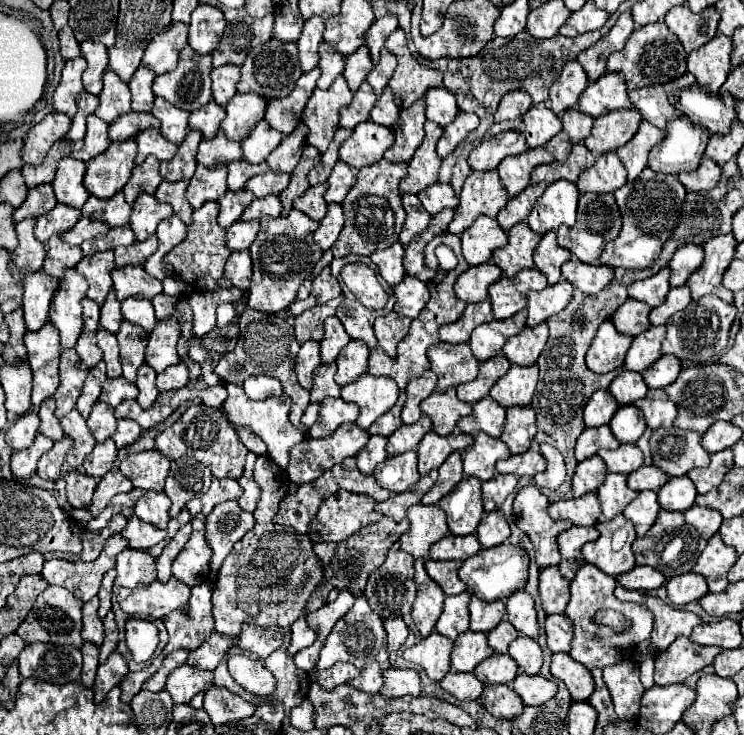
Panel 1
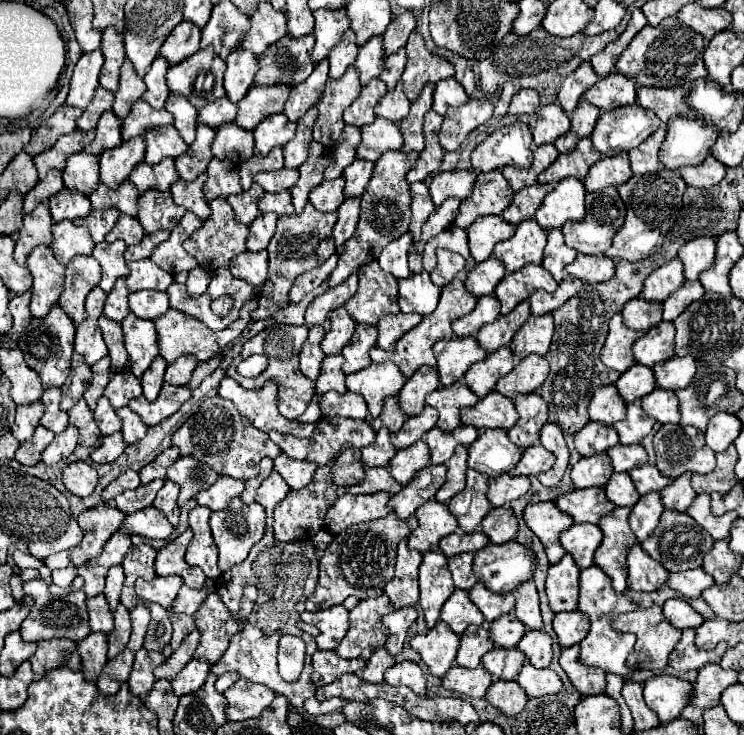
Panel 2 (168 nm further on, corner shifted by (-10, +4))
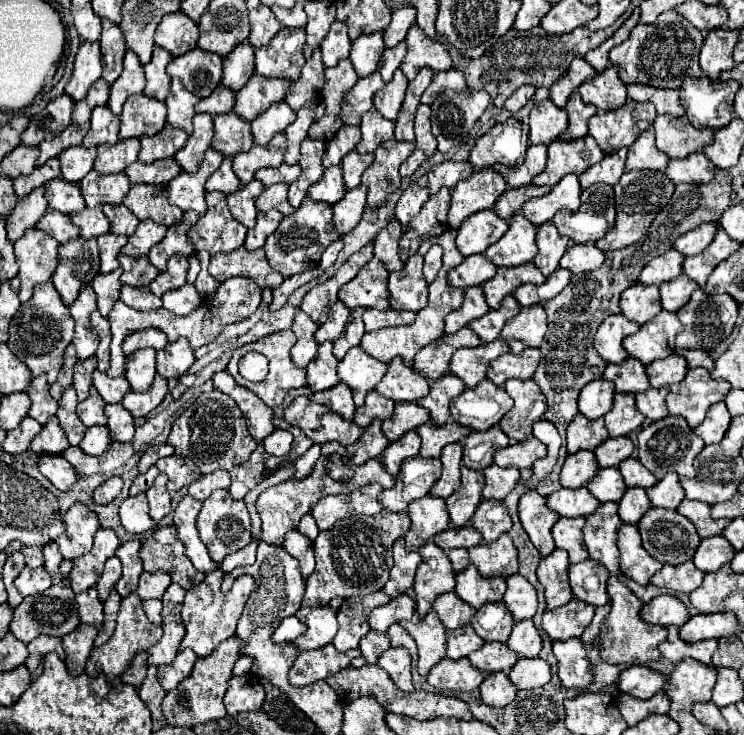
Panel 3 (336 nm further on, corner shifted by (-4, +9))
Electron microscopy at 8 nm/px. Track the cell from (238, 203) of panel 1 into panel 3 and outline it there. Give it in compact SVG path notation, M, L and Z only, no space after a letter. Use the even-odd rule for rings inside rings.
M254 179L248 185L242 185L236 193L228 195L228 209L236 221L240 221L246 227L254 227L256 213L258 213L254 207L254 201L262 193L262 189L264 185Z

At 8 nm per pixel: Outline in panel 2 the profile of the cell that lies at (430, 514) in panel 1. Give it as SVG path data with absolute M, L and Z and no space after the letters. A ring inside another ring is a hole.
M434 498L416 510L416 518L420 524L414 530L414 534L410 534L408 548L418 552L438 550L440 538L452 534L458 528L458 522L450 514L448 506L436 502Z

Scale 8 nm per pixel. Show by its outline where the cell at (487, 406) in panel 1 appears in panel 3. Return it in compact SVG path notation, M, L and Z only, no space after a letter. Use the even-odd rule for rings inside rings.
M484 379L474 389L466 389L462 395L452 399L450 415L456 423L472 427L476 431L494 427L512 407L508 393Z

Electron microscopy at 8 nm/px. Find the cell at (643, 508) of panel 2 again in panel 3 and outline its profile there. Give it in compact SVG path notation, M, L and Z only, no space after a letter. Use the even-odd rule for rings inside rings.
M632 487L624 493L624 497L620 499L620 509L618 509L618 515L624 523L630 523L630 525L636 525L644 513L650 509L650 501L648 501L648 495L642 487Z

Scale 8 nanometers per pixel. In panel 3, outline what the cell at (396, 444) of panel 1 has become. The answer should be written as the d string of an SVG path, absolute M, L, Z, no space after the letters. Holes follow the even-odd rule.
M396 403L394 415L384 421L382 429L388 441L398 441L406 431L412 431L428 421L428 411L418 403Z

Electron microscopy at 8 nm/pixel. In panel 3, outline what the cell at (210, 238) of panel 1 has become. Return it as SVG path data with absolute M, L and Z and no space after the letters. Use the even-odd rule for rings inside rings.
M218 191L208 193L206 203L208 211L188 231L188 239L192 241L196 253L208 251L210 255L216 255L240 249L244 245L248 229L236 219L232 219L226 205L226 195Z

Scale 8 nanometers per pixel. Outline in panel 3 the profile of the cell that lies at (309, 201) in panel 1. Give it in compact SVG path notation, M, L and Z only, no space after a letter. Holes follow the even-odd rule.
M336 165L336 167L330 167L324 171L322 181L310 185L308 197L312 201L322 201L322 203L334 205L336 201L340 201L344 197L344 193L346 193L346 187L342 181L342 169Z

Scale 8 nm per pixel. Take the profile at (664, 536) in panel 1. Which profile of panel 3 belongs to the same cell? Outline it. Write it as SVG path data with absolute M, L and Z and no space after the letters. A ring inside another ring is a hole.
M650 507L646 511L646 517L640 519L638 529L642 535L644 549L662 565L680 565L680 563L690 561L698 549L698 543L700 543L700 535L696 531L694 523L688 517L682 517L678 511Z

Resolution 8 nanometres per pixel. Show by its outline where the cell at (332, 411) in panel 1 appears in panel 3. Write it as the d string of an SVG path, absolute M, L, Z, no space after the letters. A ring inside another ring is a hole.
M338 383L336 387L328 389L328 407L336 413L340 413L342 417L346 417L348 421L352 421L354 417L354 411L356 411L356 405L354 405L354 399L352 399L352 393L350 393L350 387L344 385L344 383Z

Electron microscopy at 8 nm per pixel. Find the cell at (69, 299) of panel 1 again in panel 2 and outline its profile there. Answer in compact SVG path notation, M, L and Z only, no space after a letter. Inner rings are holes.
M76 256L66 264L66 282L64 292L58 300L60 308L80 324L84 320L84 298L92 286L98 286L102 270L100 264L92 256Z

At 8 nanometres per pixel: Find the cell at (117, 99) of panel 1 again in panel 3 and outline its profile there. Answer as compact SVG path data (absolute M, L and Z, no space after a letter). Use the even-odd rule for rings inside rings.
M128 49L126 57L124 57L124 71L114 81L112 91L110 91L110 101L108 101L110 111L116 113L116 115L120 115L124 101L130 95L134 95L134 93L142 93L144 85L146 85L146 81L144 81L144 69L142 69L138 57Z

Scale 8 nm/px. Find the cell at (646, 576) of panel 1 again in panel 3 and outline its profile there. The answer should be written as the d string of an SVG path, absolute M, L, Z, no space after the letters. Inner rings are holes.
M622 525L618 529L618 547L622 573L634 579L638 585L648 585L652 575L662 569L662 565L642 547L636 525Z

